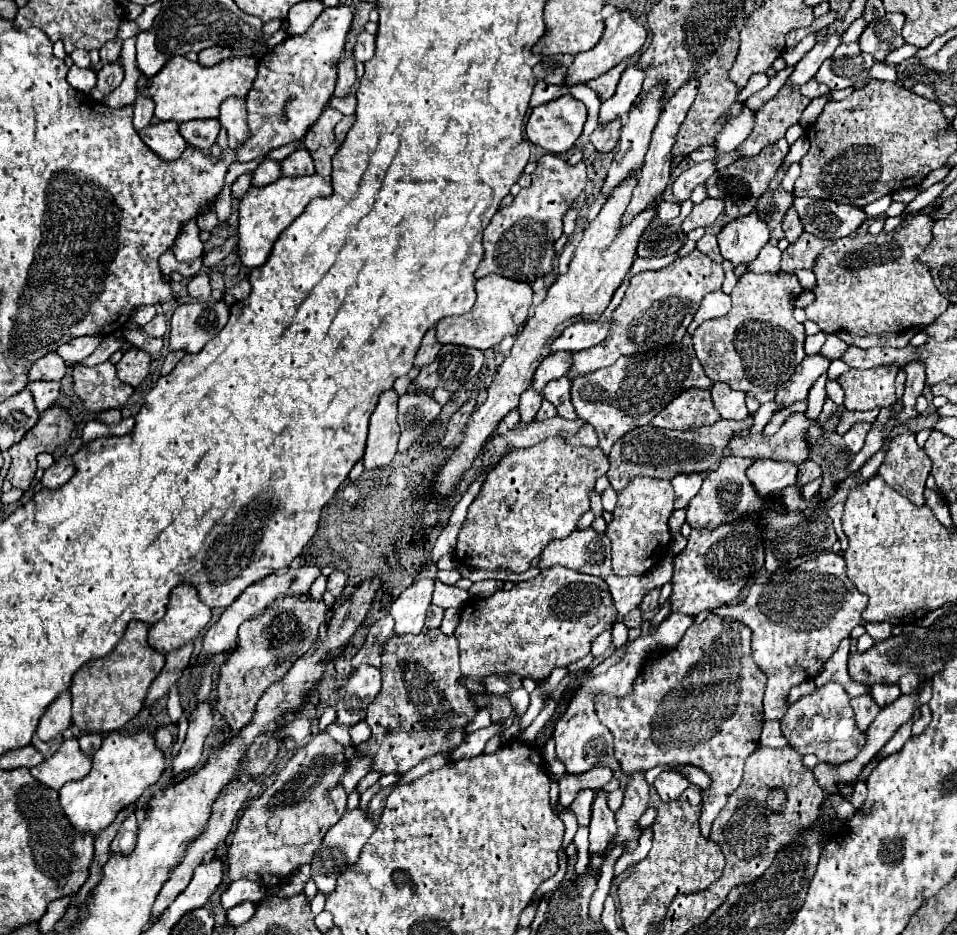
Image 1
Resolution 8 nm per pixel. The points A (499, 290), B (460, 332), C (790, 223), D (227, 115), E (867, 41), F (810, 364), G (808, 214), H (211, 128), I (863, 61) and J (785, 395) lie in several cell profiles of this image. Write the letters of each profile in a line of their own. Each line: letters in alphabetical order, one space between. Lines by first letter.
A B
C
D
E
F J
G
H
I

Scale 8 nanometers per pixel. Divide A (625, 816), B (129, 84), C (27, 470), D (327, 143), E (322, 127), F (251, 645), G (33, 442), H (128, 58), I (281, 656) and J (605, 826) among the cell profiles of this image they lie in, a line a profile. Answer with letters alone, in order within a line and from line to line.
A
B H
C G
D E
F I
J

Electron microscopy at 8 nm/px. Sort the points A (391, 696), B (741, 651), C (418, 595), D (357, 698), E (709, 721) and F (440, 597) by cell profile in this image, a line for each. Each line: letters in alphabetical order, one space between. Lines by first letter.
A
B E
C
D
F

